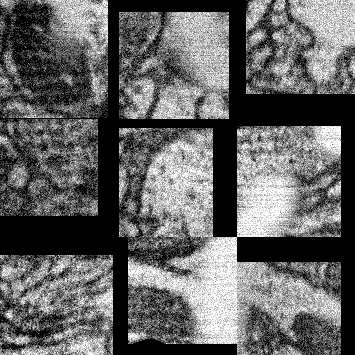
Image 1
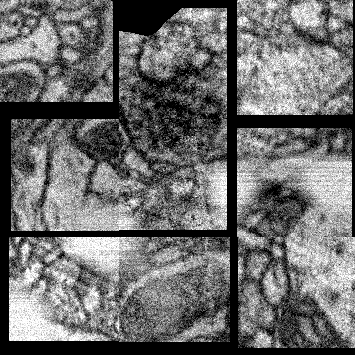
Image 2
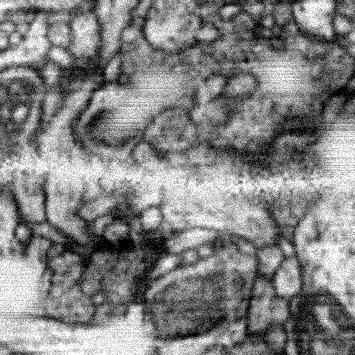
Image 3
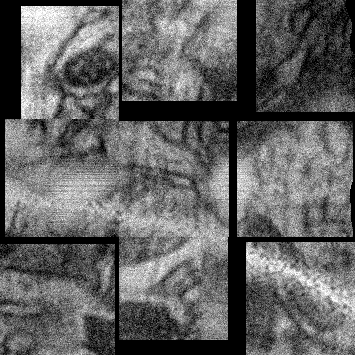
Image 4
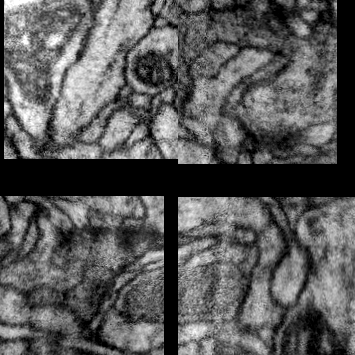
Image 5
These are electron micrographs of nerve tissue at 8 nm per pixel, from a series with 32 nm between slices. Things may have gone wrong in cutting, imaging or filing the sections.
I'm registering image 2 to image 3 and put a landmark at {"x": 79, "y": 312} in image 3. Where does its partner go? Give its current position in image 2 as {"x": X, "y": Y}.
{"x": 74, "y": 315}

